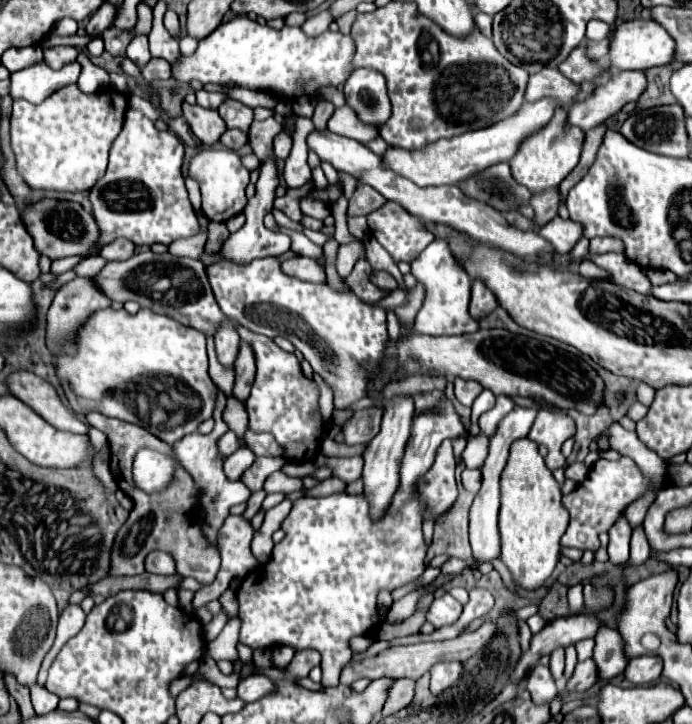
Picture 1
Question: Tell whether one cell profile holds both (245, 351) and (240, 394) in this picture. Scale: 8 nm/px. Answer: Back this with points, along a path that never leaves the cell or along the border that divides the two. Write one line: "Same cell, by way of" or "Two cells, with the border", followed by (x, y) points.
Same cell, by way of (246, 374)

